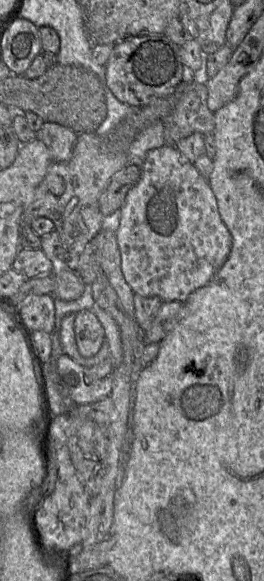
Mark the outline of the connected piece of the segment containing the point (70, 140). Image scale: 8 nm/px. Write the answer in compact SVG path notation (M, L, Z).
M44 122L37 138L48 148L54 162L65 162L73 155L78 134L60 124Z

